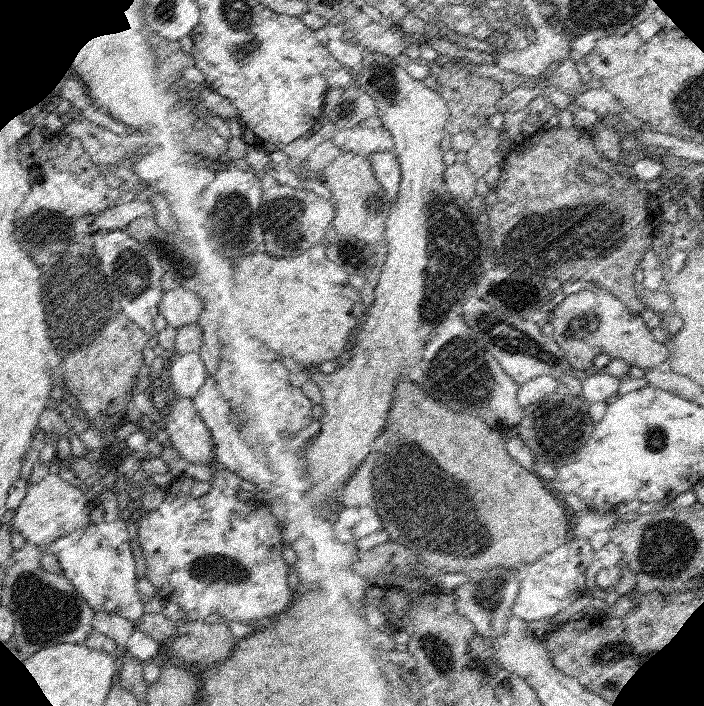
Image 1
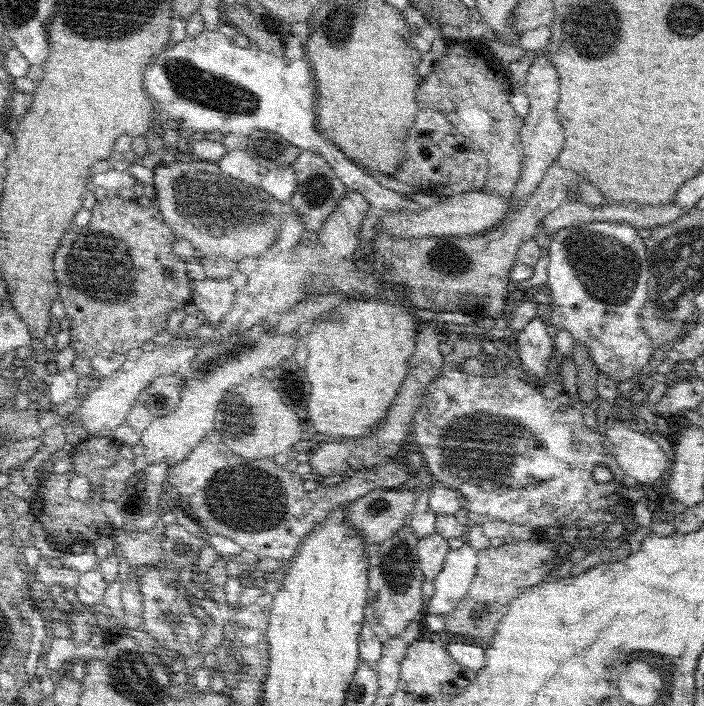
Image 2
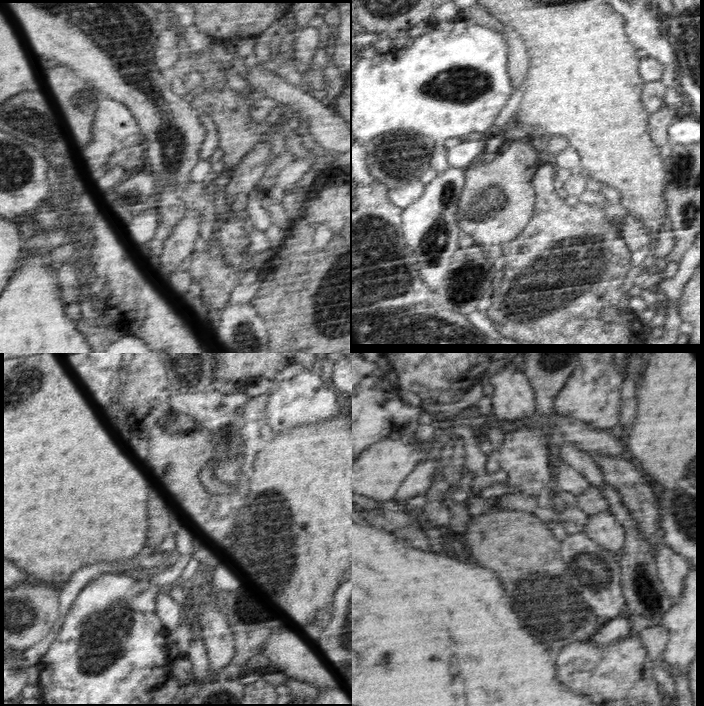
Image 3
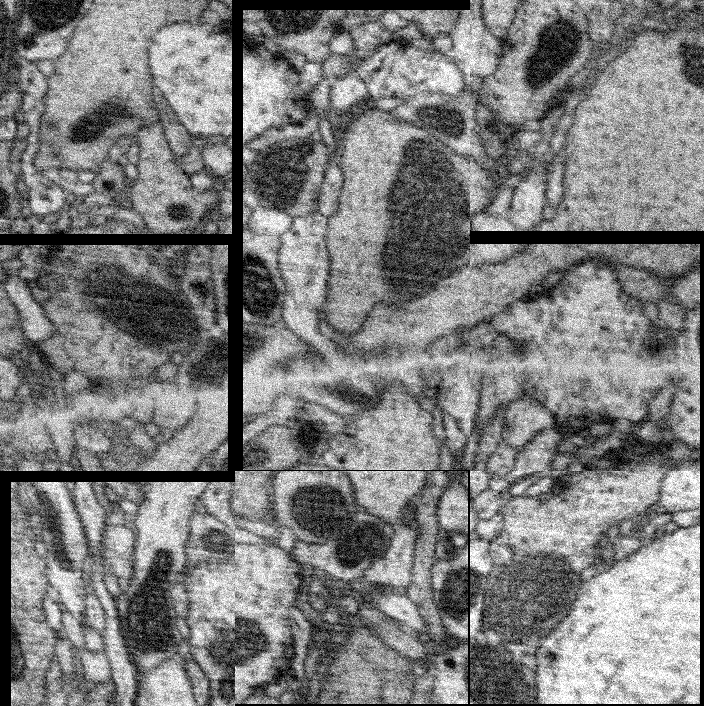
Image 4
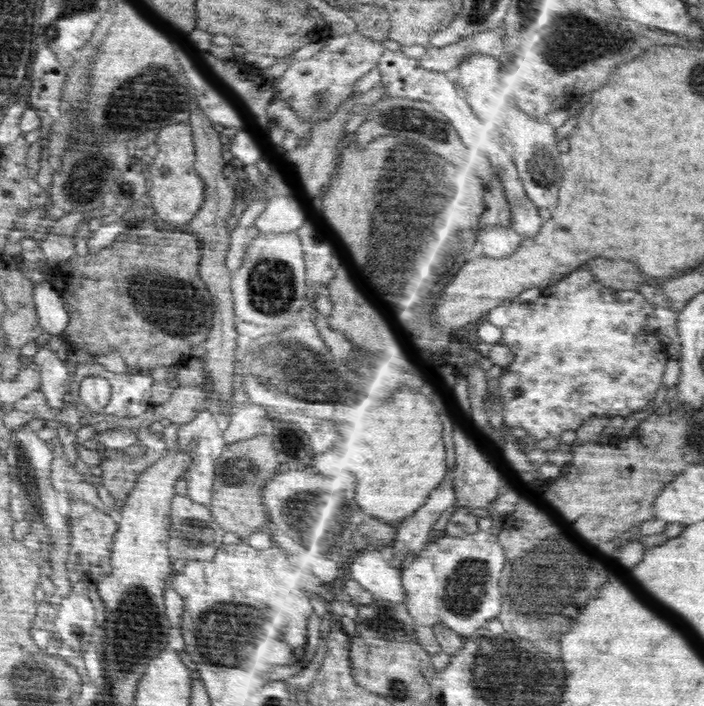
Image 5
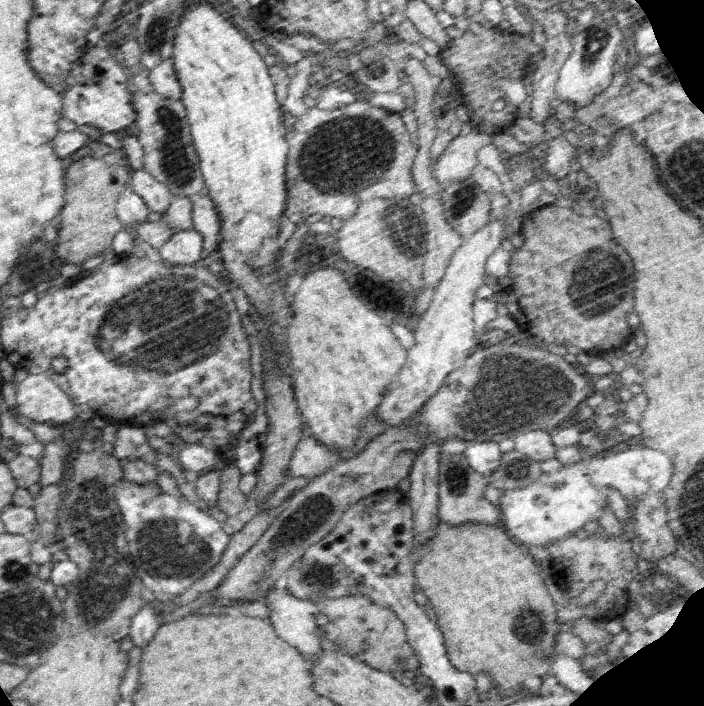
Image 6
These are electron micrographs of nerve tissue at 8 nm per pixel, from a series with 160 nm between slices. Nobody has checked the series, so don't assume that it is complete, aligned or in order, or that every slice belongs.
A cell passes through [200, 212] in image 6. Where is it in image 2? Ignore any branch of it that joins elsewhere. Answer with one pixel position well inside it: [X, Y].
[378, 516]

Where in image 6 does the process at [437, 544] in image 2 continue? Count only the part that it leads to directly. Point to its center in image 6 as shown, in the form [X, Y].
[156, 198]

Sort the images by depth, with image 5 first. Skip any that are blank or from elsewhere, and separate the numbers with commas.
5, 4, 1, 3, 2, 6

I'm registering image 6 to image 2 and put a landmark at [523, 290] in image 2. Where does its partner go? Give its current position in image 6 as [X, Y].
[220, 479]

